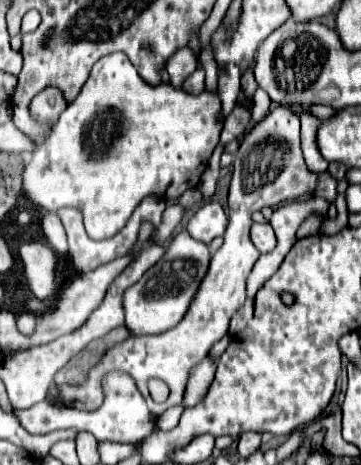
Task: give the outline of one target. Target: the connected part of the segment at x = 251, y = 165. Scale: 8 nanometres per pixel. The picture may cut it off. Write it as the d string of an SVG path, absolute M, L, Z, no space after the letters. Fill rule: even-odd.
M274 108L258 126L254 126L252 132L244 136L244 142L236 154L236 170L232 174L232 184L228 194L230 218L224 234L224 244L218 252L212 254L208 272L200 282L200 288L194 300L190 302L190 308L182 318L182 322L170 328L168 332L162 332L162 336L130 336L124 342L108 348L106 354L100 358L100 362L86 372L86 380L82 384L58 384L62 404L66 408L76 408L84 412L98 410L102 402L100 378L110 370L124 370L130 376L134 376L138 390L148 400L148 408L154 416L160 416L170 406L180 404L190 368L200 364L204 356L210 352L210 348L228 334L228 324L232 316L246 300L246 280L260 256L260 252L254 248L248 236L252 224L250 214L264 206L278 206L282 202L296 200L302 194L314 194L326 198L328 202L334 202L336 180L328 172L312 174L306 168L300 150L298 116L288 108ZM150 378L158 378L168 384L170 396L166 404L152 402L146 386Z

